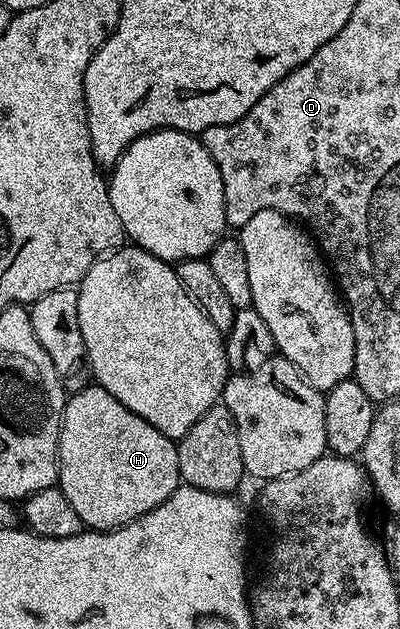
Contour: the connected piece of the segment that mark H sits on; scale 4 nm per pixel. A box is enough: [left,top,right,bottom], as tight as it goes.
[57,385,180,531]

